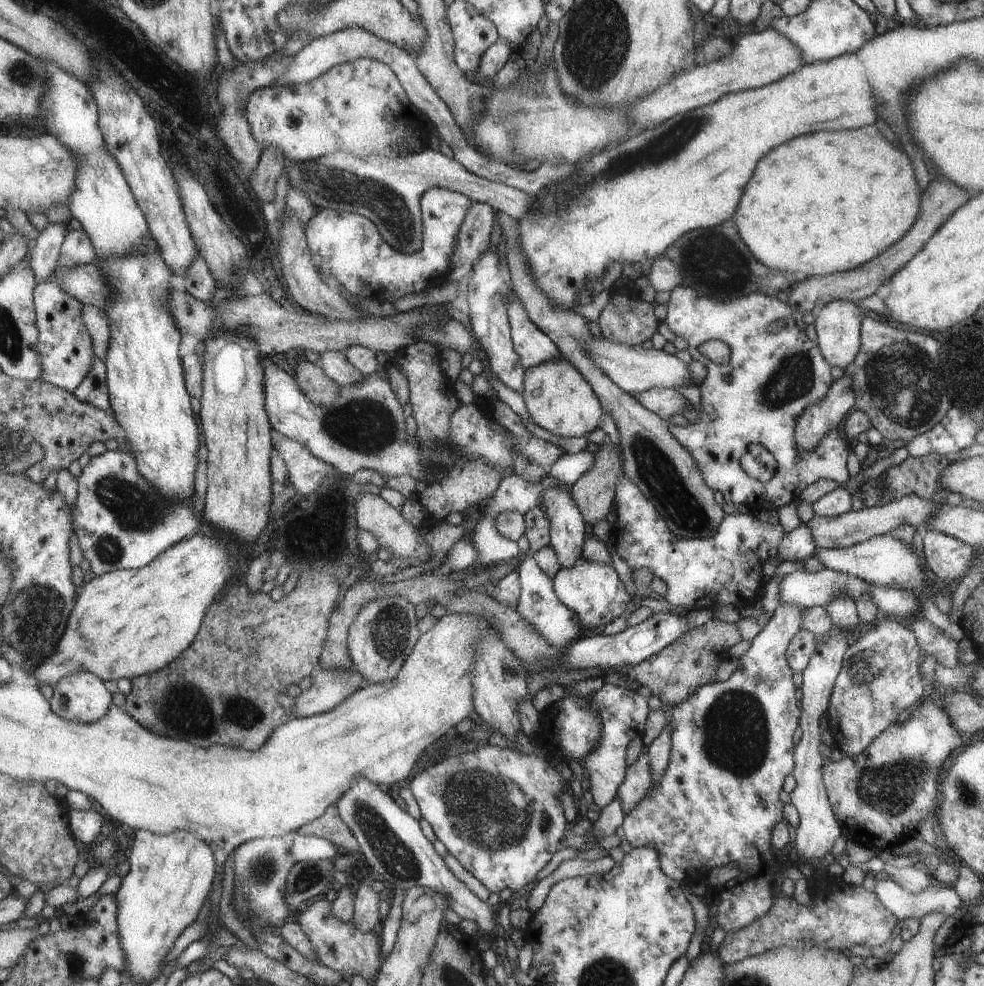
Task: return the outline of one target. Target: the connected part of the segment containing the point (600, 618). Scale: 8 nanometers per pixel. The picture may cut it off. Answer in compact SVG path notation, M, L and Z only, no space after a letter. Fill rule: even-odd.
M582 559L575 566L562 568L553 579L553 586L558 599L575 613L582 628L588 630L608 625L621 617L626 612L627 604L635 597L628 594L612 564L587 559Z

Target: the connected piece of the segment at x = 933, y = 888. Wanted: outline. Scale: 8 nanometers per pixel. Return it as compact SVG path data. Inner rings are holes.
M891 879L877 881L875 895L902 921L910 918L921 920L931 911L955 916L960 906L960 899L952 886L935 882L923 892L913 894Z

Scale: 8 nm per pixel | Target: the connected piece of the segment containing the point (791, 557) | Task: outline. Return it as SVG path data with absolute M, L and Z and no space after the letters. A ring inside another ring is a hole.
M801 524L795 530L785 533L780 542L775 543L778 548L780 561L804 561L813 555L815 543L810 530Z

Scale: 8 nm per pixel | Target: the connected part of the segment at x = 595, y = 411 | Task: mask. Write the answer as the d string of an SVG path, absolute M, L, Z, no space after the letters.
M562 358L526 369L523 384L522 396L530 420L542 430L568 439L588 436L588 432L598 426L603 408L600 406L601 400L598 400L588 380L568 360Z

